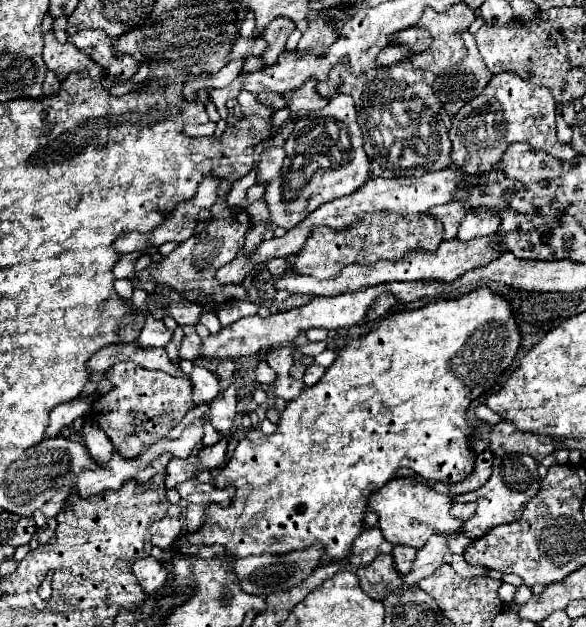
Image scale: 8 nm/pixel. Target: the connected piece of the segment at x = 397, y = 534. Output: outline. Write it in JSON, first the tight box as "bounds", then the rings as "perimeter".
{"bounds":[368,477,462,549],"perimeter":[[[410,477],[390,479],[380,491],[372,495],[372,499],[368,501],[368,507],[370,511],[378,513],[380,517],[378,527],[382,529],[384,539],[390,541],[392,545],[410,545],[414,549],[420,549],[434,533],[452,535],[462,529],[462,521],[450,517],[452,499],[448,495],[436,493],[434,487],[428,487]]]}

